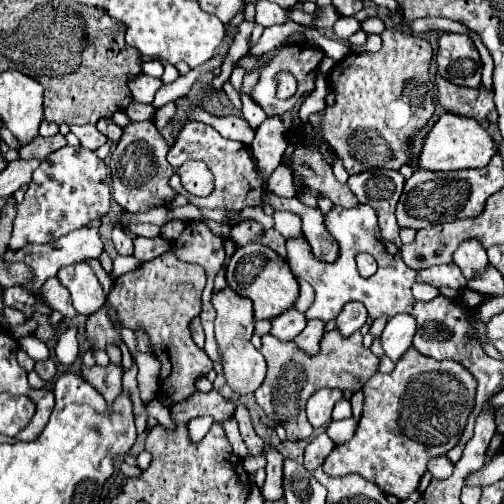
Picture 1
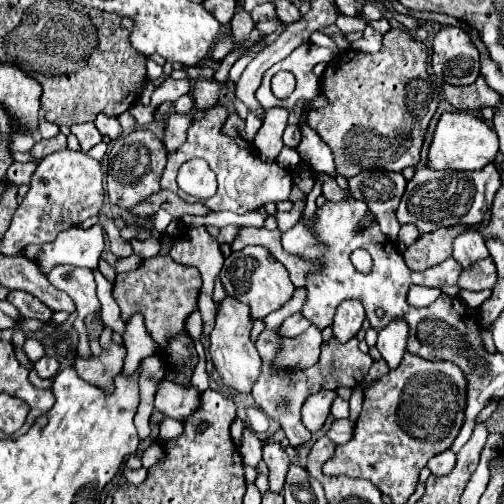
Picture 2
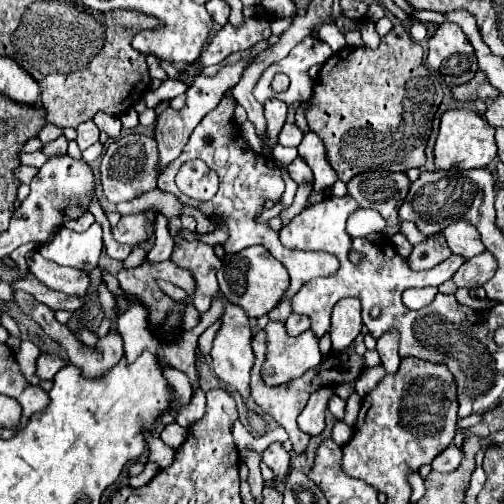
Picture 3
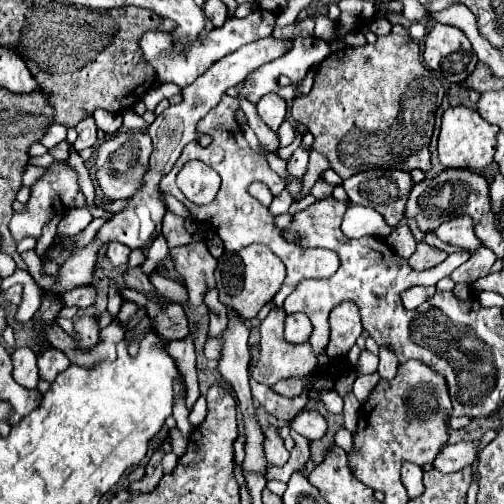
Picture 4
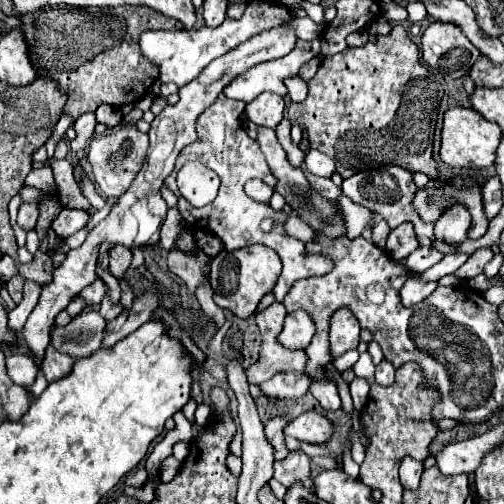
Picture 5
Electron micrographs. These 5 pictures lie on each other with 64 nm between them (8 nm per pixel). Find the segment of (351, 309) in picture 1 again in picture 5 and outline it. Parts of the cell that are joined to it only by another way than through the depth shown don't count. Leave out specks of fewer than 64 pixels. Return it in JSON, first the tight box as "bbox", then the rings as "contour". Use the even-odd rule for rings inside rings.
{"bbox":[330,308,360,358],"contour":[[[340,308],[330,318],[330,354],[332,358],[340,358],[344,352],[352,350],[360,342],[360,322],[352,316],[350,308]]]}

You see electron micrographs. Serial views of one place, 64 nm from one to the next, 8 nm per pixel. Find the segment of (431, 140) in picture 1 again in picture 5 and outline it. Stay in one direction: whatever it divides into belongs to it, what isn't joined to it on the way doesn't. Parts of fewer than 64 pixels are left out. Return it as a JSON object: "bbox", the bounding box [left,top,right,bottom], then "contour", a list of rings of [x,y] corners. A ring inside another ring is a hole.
{"bbox":[440,108,500,168],"contour":[[[450,108],[444,114],[440,160],[452,168],[488,168],[496,160],[496,148],[500,144],[500,128],[480,116],[474,108]]]}

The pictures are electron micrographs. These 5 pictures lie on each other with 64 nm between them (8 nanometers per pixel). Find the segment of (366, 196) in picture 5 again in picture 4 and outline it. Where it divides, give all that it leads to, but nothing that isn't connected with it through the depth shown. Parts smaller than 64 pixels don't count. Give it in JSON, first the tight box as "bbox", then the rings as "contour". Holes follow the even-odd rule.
{"bbox":[342,170,412,226],"contour":[[[366,170],[342,182],[348,198],[358,206],[378,210],[388,226],[398,226],[412,190],[412,178],[402,170]]]}

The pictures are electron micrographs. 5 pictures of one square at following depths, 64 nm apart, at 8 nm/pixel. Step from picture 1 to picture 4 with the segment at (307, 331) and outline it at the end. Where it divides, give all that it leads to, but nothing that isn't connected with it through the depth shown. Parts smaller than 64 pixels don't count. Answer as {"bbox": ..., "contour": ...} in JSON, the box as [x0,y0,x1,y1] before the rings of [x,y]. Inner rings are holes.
{"bbox":[254,308,318,386],"contour":[[[272,308],[268,318],[260,324],[260,360],[254,368],[254,378],[266,386],[274,386],[280,380],[294,376],[310,376],[316,372],[318,358],[312,352],[310,342],[304,344],[288,344],[284,340],[284,314],[278,314],[278,308]]]}

